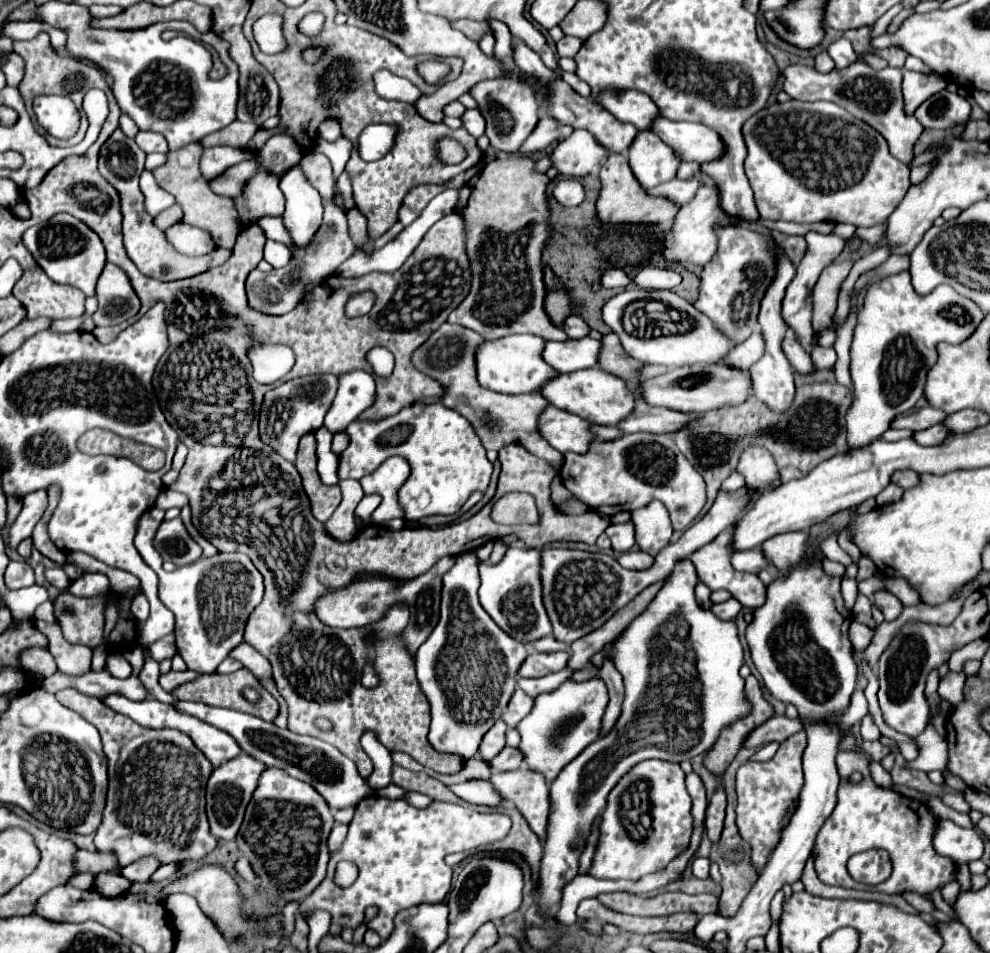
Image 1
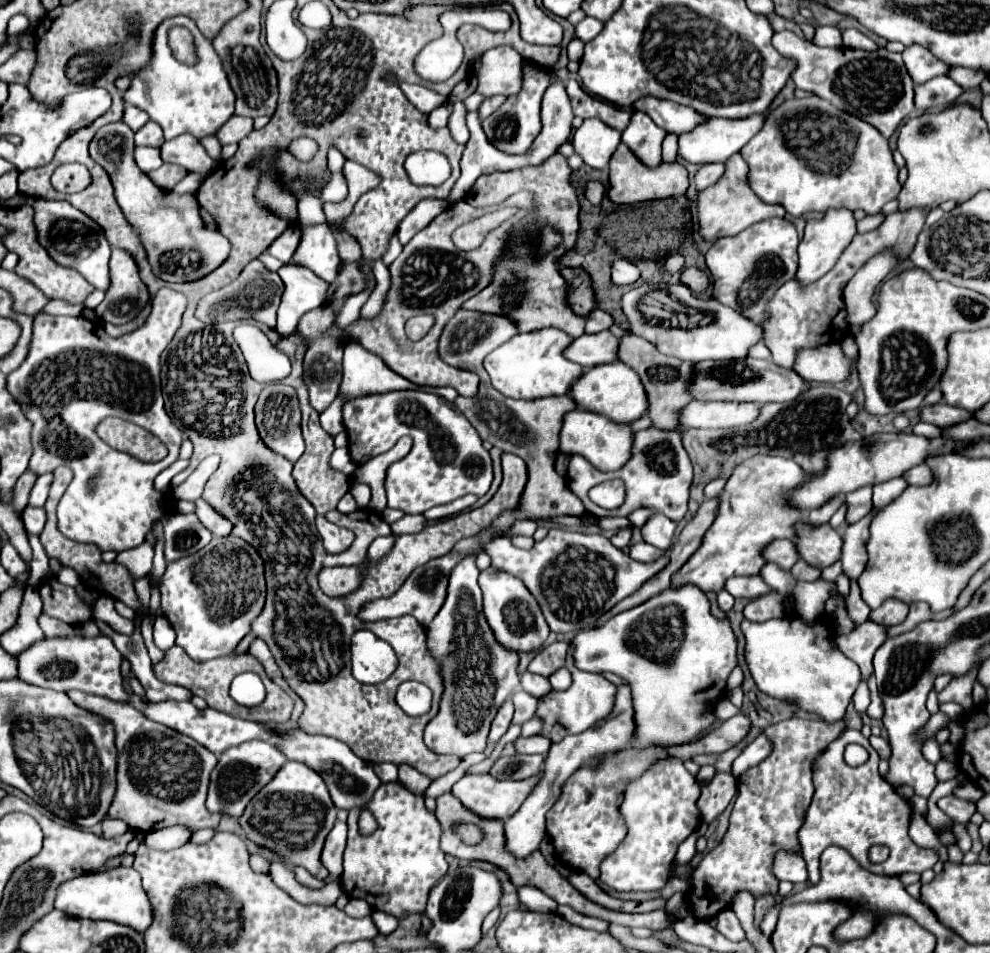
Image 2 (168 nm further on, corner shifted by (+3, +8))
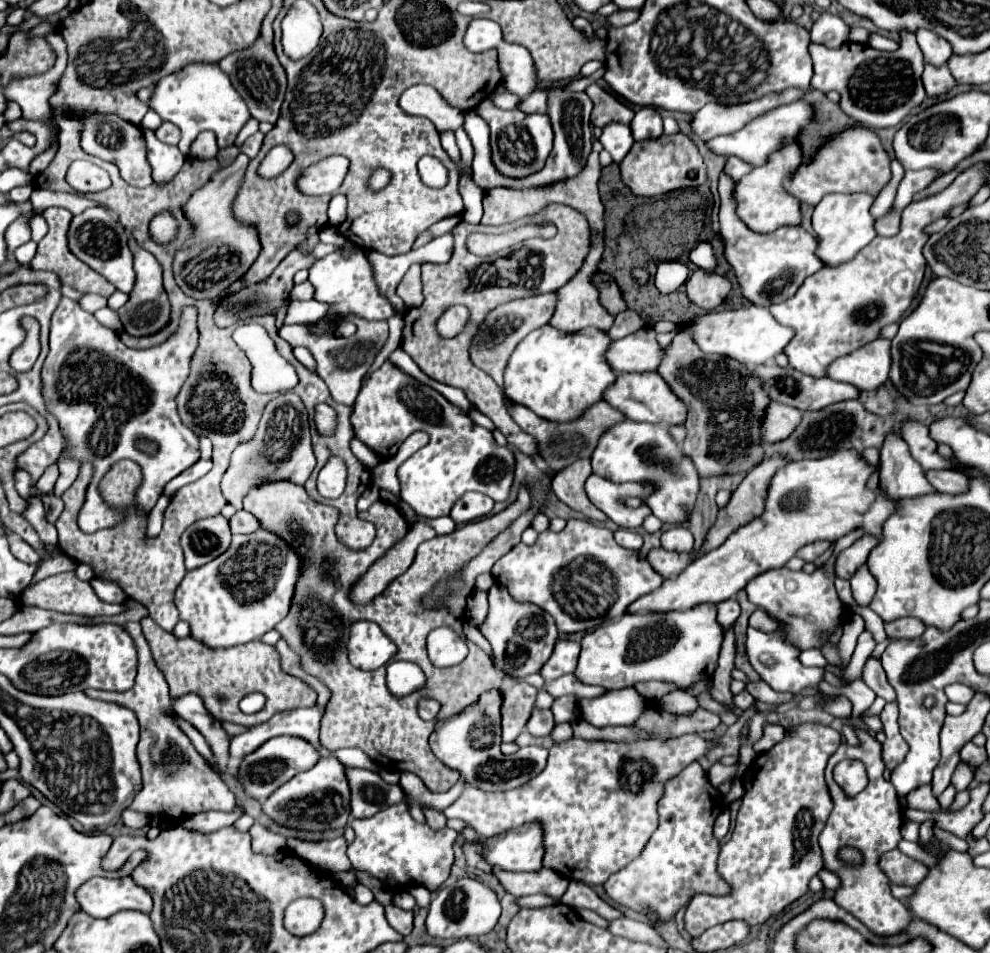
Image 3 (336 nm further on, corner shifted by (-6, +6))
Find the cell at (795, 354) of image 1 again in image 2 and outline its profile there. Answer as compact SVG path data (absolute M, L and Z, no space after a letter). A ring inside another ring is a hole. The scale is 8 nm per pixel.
M840 344L798 350L794 372L808 382L840 382L848 376L852 360L842 354Z

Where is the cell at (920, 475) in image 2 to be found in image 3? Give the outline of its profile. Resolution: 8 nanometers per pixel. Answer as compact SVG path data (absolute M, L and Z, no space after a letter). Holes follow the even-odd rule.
M927 470L925 476L937 492L945 492L945 494L963 494L963 492L967 492L969 478L961 472L957 472L957 470Z

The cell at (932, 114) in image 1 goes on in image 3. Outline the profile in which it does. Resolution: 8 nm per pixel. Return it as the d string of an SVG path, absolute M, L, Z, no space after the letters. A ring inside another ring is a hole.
M925 64L923 70L923 86L927 90L929 96L937 96L943 94L947 90L951 90L957 82L953 80L951 72L947 66L933 66L933 64Z

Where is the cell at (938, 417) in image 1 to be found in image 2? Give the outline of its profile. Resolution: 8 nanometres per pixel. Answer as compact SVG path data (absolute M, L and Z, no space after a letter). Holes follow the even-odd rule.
M944 402L920 408L920 420L922 422L930 422L930 424L934 424L938 428L946 428L946 426L964 422L968 418L972 418L972 412L956 408L956 406L948 406Z

